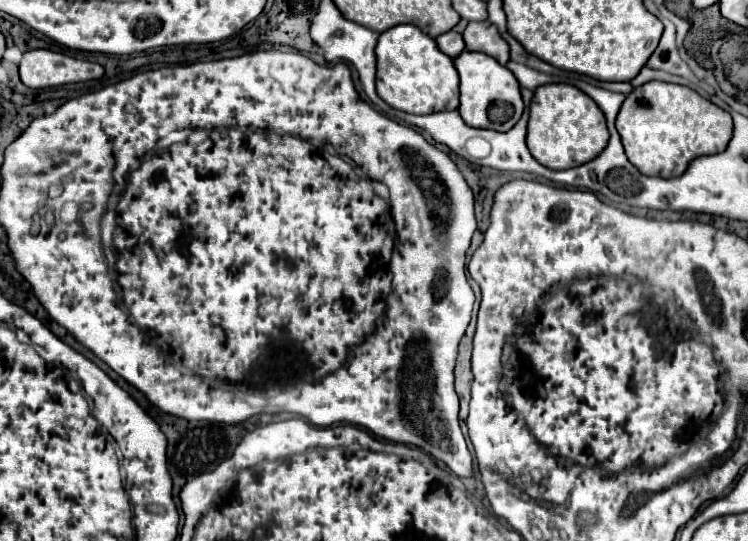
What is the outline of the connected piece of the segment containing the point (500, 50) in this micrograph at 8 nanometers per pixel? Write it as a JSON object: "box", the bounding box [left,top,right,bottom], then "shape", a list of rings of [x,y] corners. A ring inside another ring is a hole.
{"box":[462,20,510,64],"shape":[[[488,20],[468,22],[462,36],[464,36],[464,44],[468,50],[484,52],[484,54],[492,56],[494,60],[498,60],[500,64],[506,64],[510,60],[506,40],[496,32],[496,28]]]}

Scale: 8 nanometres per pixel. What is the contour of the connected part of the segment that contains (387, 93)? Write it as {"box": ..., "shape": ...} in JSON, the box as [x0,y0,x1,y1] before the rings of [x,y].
{"box":[376,24,458,114],"shape":[[[398,24],[378,38],[376,90],[392,108],[410,114],[434,114],[458,108],[458,72],[432,38],[412,24]]]}

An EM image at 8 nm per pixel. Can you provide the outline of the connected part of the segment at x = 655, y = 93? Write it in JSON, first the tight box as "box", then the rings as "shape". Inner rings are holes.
{"box":[616,80,732,178],"shape":[[[652,80],[634,88],[626,96],[616,116],[616,130],[622,138],[628,160],[640,172],[674,178],[688,168],[690,160],[718,154],[728,146],[732,138],[732,118],[726,110],[686,86]]]}

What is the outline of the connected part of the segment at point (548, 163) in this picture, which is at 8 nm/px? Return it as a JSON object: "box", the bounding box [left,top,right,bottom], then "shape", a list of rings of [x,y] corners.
{"box":[526,84,606,170],"shape":[[[544,84],[534,90],[534,98],[530,102],[526,144],[530,148],[530,154],[542,166],[552,170],[580,166],[596,158],[596,154],[604,150],[606,142],[606,118],[588,94],[570,84]]]}

